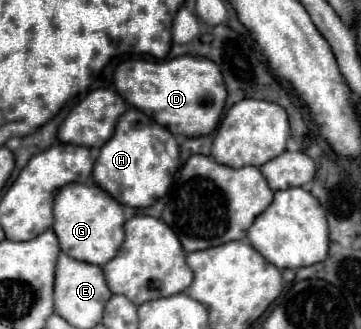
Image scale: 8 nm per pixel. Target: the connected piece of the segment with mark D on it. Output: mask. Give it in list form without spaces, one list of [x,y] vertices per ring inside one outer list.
[[[194,56],[172,60],[130,58],[116,68],[114,86],[130,106],[142,110],[160,126],[166,126],[172,134],[184,136],[204,136],[216,130],[226,102],[226,86],[218,66],[208,58]]]

